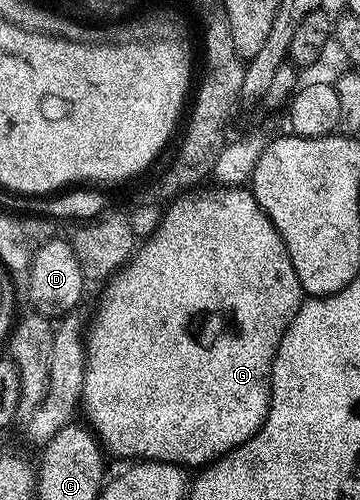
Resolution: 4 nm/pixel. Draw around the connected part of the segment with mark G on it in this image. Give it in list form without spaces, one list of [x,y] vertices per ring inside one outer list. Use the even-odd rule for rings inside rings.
[[[221,188],[218,194],[205,194],[202,198],[182,196],[164,211],[156,232],[144,243],[145,246],[134,253],[131,261],[116,275],[113,298],[101,306],[97,320],[87,330],[87,353],[85,356],[85,379],[83,380],[83,410],[89,413],[88,423],[95,431],[102,447],[121,458],[148,460],[151,462],[176,463],[181,468],[187,466],[204,467],[230,454],[237,446],[242,446],[265,423],[269,414],[271,397],[271,375],[273,361],[283,332],[293,319],[293,313],[303,301],[302,288],[297,283],[291,256],[279,236],[273,221],[259,208],[252,189]]]

